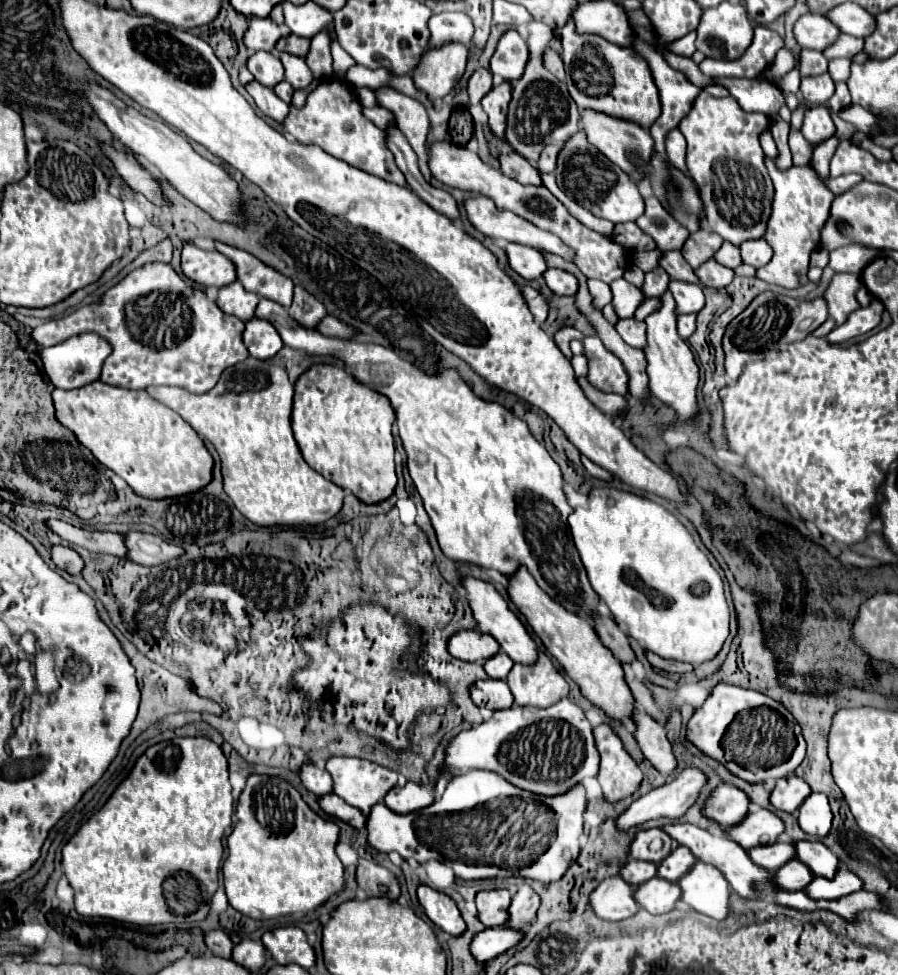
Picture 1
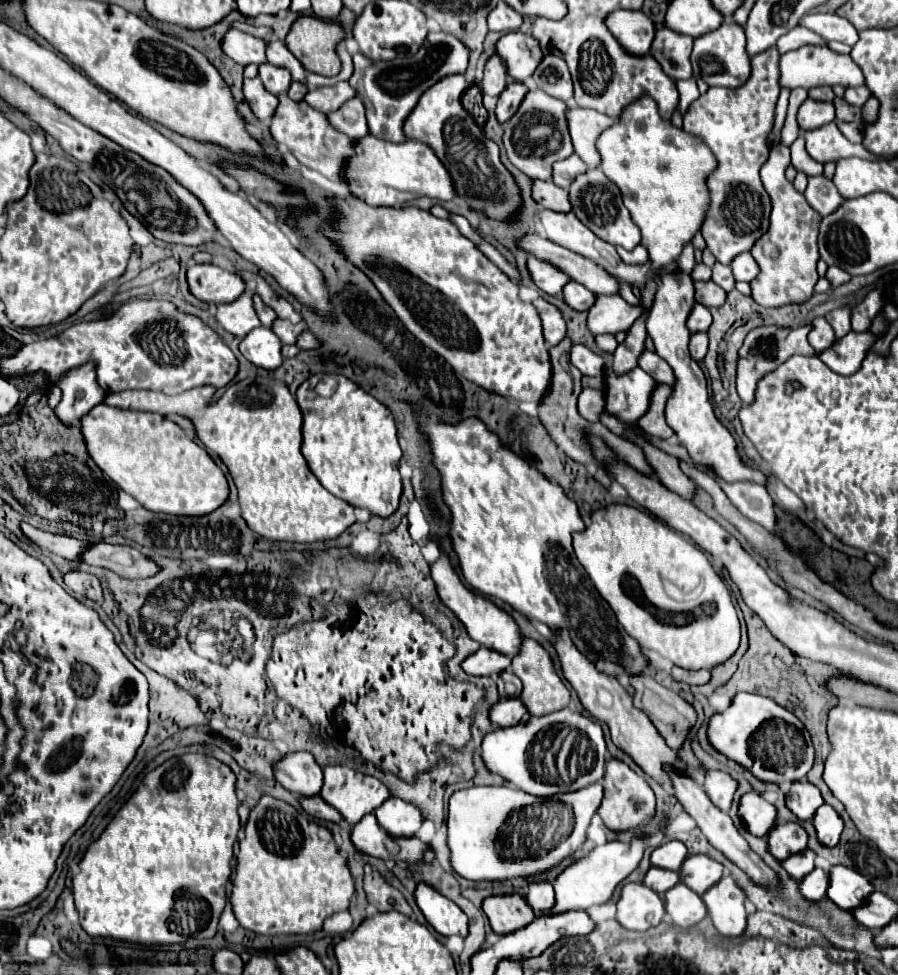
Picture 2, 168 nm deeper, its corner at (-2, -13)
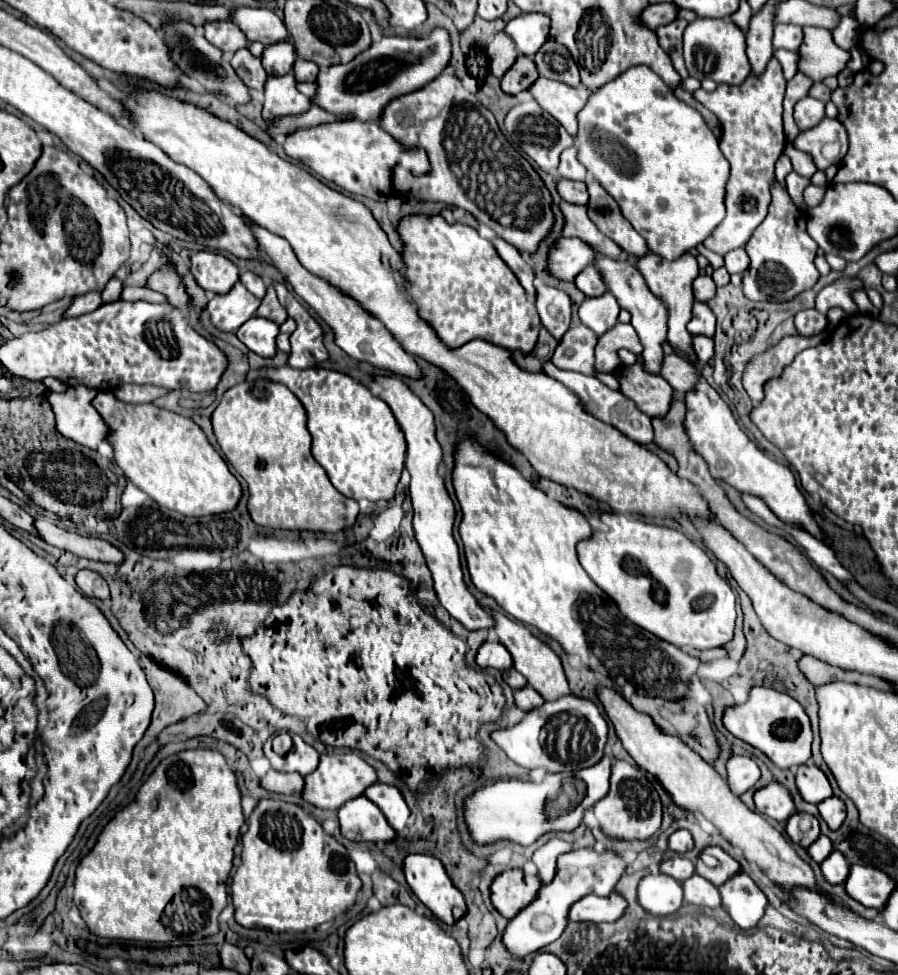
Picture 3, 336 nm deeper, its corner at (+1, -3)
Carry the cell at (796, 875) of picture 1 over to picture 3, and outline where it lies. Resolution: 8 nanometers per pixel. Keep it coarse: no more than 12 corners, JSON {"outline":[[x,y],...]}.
{"outline":[[832,852],[820,864],[822,876],[830,884],[844,884],[848,860]]}

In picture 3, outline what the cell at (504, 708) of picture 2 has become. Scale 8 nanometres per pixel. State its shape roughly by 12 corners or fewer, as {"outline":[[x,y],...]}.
{"outline":[[530,686],[514,692],[514,706],[524,712],[544,704]]}

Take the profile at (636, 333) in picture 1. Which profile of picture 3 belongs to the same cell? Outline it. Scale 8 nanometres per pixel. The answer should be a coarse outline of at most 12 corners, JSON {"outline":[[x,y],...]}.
{"outline":[[678,354],[662,360],[660,376],[676,394],[696,384],[696,370]]}

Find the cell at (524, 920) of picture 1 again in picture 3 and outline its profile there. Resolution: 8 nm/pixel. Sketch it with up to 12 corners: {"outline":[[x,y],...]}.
{"outline":[[552,838],[534,852],[542,884],[550,884],[556,872],[556,858],[570,852],[572,844]]}

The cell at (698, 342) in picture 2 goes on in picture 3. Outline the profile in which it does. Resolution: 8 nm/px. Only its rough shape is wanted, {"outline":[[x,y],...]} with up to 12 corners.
{"outline":[[708,336],[694,338],[694,350],[700,364],[714,354],[714,342]]}

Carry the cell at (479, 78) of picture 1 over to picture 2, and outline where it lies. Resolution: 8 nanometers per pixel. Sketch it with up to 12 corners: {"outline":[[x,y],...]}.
{"outline":[[499,54],[485,64],[481,92],[499,96],[507,86],[507,66]]}

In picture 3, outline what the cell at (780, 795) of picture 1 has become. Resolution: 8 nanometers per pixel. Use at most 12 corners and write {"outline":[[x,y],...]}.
{"outline":[[800,766],[796,786],[806,802],[818,804],[832,796],[824,772]]}

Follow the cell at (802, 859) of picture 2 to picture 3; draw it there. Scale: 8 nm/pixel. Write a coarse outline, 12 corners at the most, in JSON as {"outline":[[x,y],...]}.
{"outline":[[824,834],[808,848],[810,858],[820,864],[830,852],[832,842]]}

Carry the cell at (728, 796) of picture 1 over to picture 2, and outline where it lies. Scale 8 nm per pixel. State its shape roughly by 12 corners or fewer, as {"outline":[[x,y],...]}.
{"outline":[[761,794],[741,798],[739,816],[755,836],[777,822],[777,808]]}

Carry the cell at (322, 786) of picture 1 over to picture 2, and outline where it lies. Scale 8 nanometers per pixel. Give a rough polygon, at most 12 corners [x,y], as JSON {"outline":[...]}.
{"outline":[[289,752],[273,774],[293,794],[313,796],[323,786],[309,752]]}

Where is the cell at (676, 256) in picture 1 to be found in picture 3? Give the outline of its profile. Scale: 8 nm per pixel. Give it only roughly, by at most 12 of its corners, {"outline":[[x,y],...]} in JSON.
{"outline":[[562,202],[562,236],[588,240],[602,256],[618,246],[592,224],[586,206]]}

